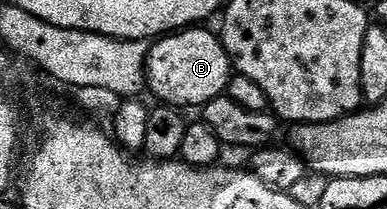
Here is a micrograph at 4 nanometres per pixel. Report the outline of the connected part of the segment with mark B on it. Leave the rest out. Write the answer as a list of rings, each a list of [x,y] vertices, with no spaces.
[[[191,26],[181,32],[155,39],[150,44],[150,53],[146,59],[146,86],[149,95],[154,95],[155,101],[179,110],[186,108],[201,109],[202,105],[212,102],[212,98],[223,95],[230,85],[232,65],[224,50],[221,39],[209,32],[206,26]]]

